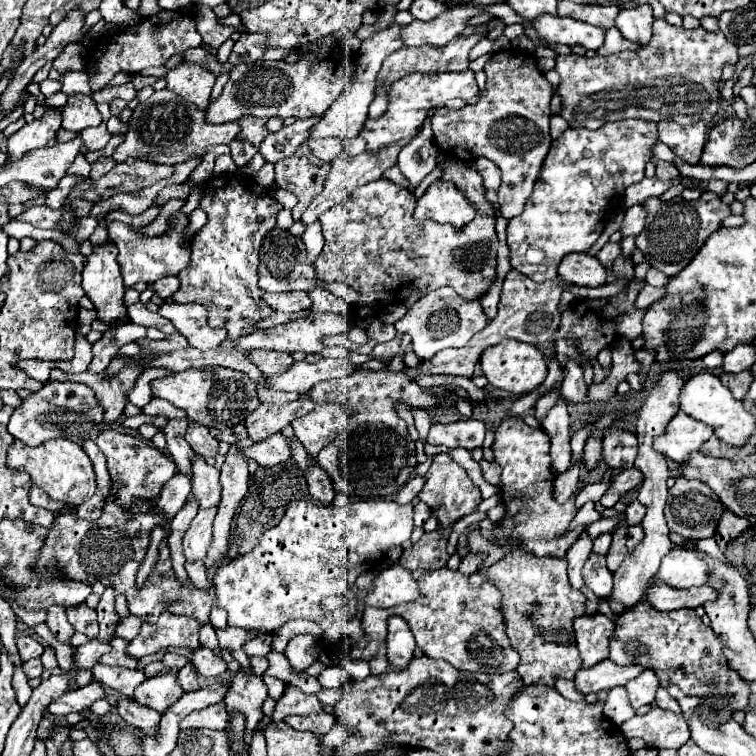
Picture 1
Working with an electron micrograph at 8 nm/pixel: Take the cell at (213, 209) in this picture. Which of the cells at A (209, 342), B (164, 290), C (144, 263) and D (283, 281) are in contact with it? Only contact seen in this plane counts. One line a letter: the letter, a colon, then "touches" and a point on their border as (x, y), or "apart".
A: touches (206, 315)
B: touches (178, 287)
C: touches (190, 257)
D: touches (259, 259)

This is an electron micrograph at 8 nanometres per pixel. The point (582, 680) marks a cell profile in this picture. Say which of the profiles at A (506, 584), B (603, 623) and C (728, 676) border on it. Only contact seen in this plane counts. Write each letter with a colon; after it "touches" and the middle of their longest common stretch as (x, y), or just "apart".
A: touches (576, 671)
B: touches (595, 664)
C: touches (625, 665)

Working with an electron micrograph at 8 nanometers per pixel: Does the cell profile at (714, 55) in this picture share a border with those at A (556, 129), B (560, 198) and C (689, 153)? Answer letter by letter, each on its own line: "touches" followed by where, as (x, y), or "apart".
A: touches (565, 119)
B: touches (612, 121)
C: touches (683, 124)

